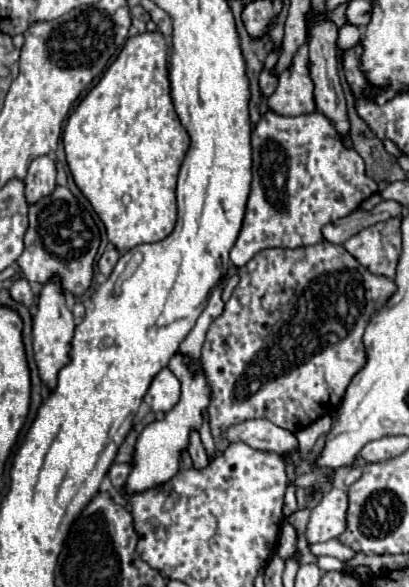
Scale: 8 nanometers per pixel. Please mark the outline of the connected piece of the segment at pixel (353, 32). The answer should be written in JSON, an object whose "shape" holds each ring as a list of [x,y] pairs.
{"shape":[[[348,24],[342,26],[338,30],[338,38],[336,38],[336,48],[340,52],[346,52],[350,48],[354,48],[360,42],[360,30],[358,28],[350,28]]]}

